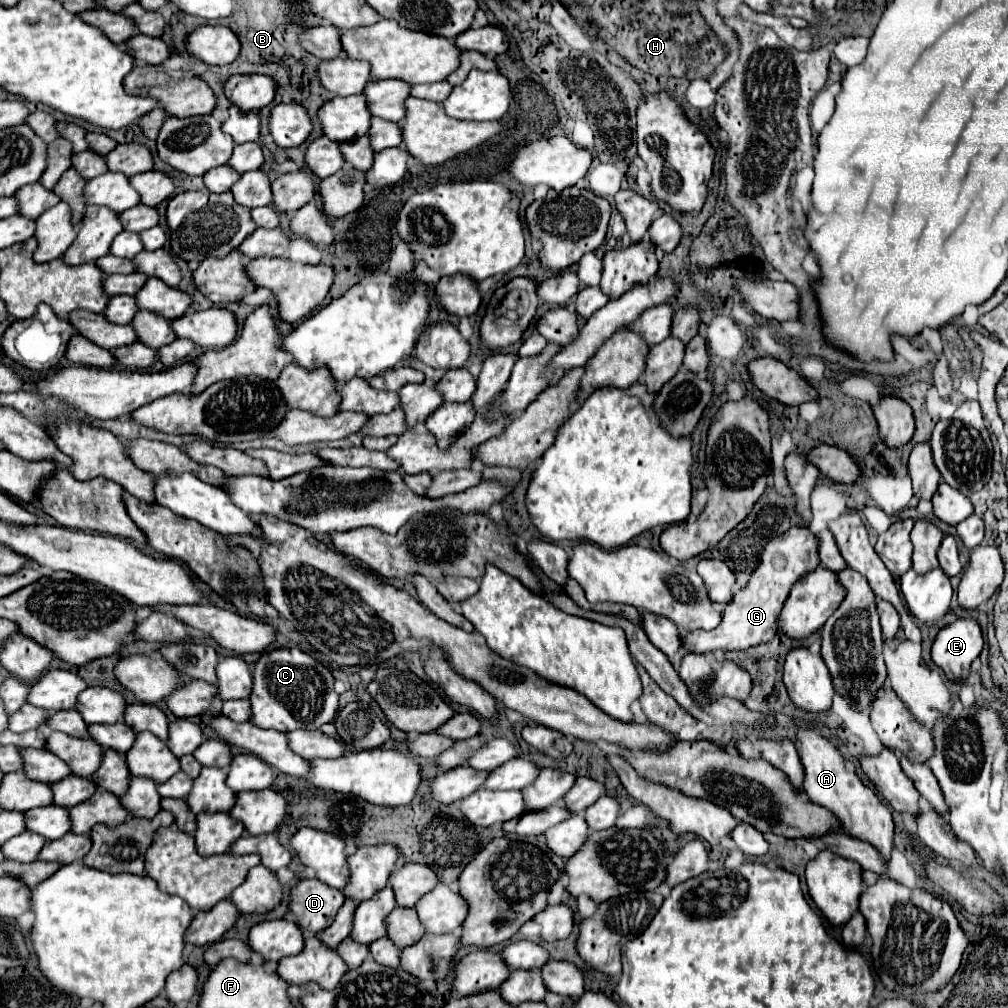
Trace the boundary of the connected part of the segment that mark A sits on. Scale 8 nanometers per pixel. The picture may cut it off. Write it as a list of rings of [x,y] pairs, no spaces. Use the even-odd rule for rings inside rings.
[[[806,727],[798,729],[796,733],[796,749],[804,765],[804,791],[808,793],[810,801],[832,811],[840,819],[842,829],[846,833],[872,843],[880,851],[880,855],[884,855],[884,859],[890,859],[892,835],[894,835],[892,813],[876,797],[876,793],[862,783],[856,771],[846,769],[846,761],[838,751],[838,747],[830,739],[822,737],[818,729]]]

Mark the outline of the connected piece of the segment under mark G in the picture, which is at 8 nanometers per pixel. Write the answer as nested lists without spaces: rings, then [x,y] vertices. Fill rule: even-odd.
[[[790,527],[784,535],[772,539],[760,559],[760,565],[752,573],[748,585],[734,595],[732,603],[724,605],[722,621],[714,631],[688,631],[682,635],[682,647],[688,653],[708,653],[708,651],[740,651],[752,645],[770,641],[778,633],[780,611],[788,599],[790,587],[808,571],[820,565],[818,557],[820,539],[808,527]]]

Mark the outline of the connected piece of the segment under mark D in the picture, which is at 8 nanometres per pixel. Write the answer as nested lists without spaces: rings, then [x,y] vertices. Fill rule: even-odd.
[[[302,879],[290,891],[290,911],[296,915],[298,925],[312,933],[330,927],[344,901],[342,891],[328,887],[318,879]]]

